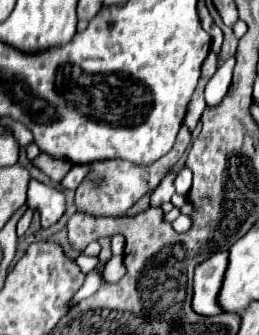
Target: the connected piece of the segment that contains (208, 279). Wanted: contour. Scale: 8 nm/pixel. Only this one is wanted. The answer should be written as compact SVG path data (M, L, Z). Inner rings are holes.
M216 251L209 257L209 261L201 263L195 271L195 281L193 281L193 311L199 315L219 315L223 309L217 303L223 277L227 271L228 251Z

